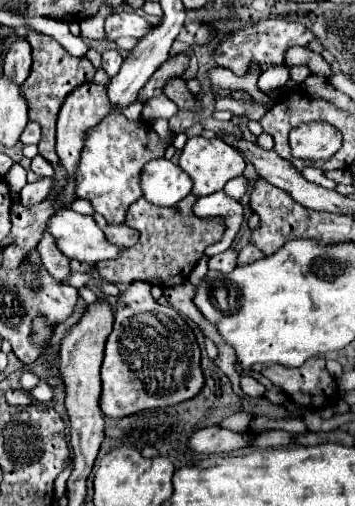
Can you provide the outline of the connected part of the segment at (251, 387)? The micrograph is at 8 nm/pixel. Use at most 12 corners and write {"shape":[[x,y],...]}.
{"shape":[[238,361],[235,368],[241,376],[243,393],[252,397],[261,397],[265,387],[256,380],[243,374]]}

